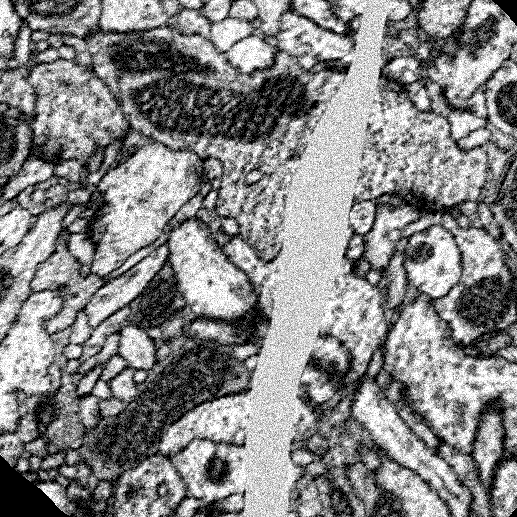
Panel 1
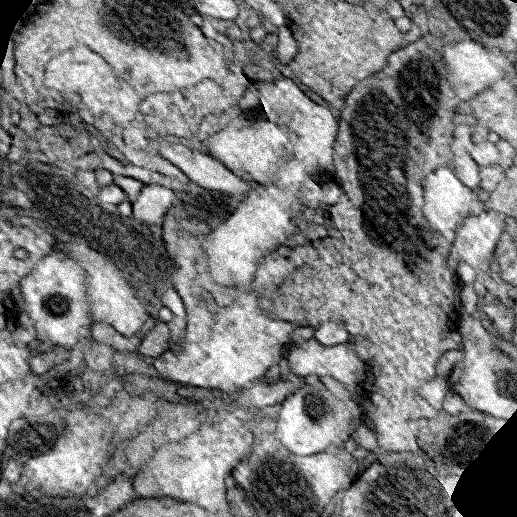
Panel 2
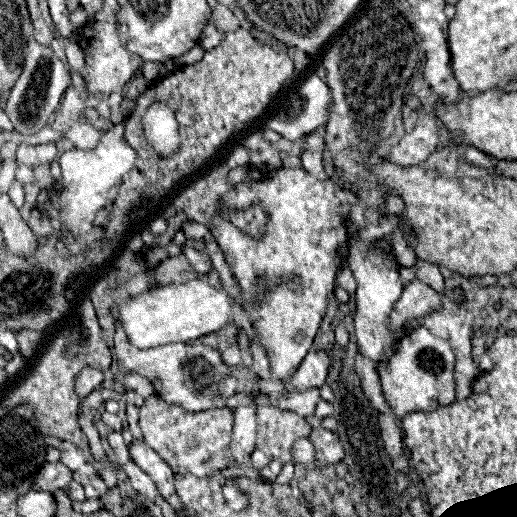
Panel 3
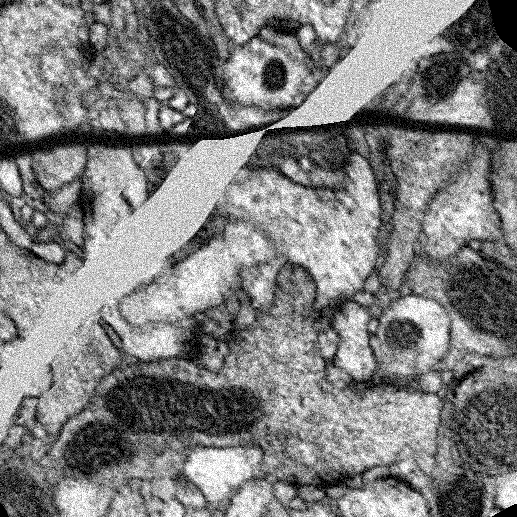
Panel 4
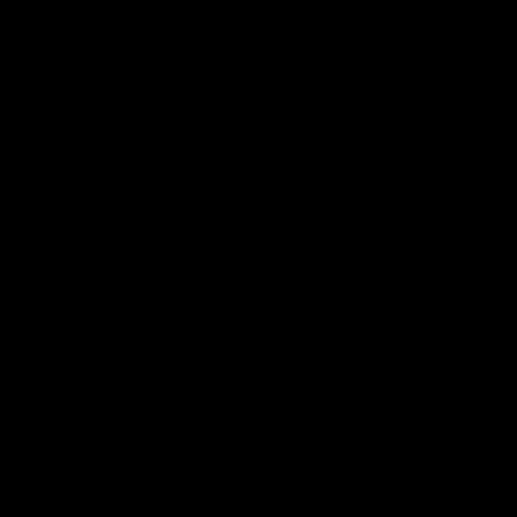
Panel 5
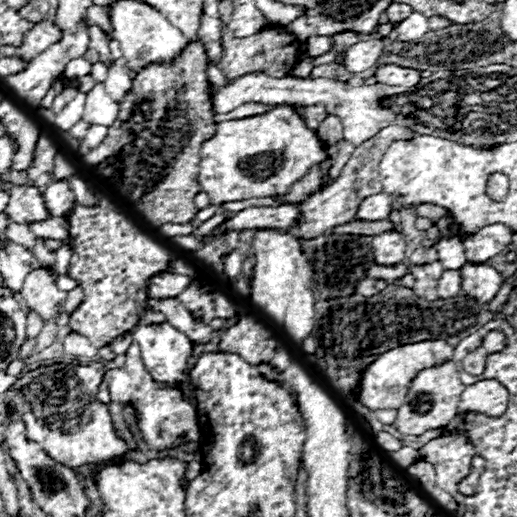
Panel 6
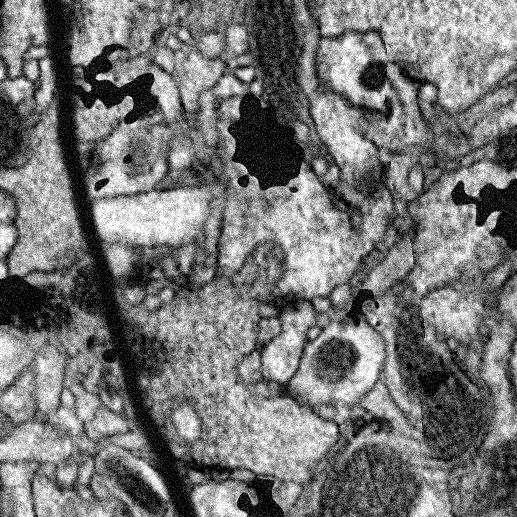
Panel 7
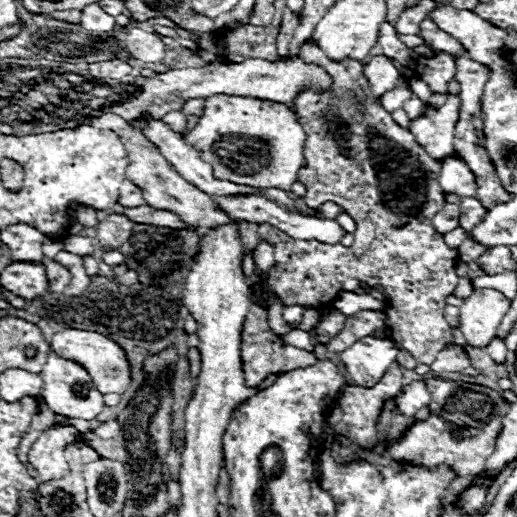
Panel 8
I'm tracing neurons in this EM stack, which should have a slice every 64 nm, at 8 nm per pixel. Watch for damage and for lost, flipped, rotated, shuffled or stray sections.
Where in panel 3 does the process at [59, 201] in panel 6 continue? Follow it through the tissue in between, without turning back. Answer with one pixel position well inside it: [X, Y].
[145, 30]

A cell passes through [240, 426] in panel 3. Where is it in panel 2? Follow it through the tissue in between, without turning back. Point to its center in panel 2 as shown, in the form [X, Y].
[208, 174]

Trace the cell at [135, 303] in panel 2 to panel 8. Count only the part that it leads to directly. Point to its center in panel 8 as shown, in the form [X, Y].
[102, 357]

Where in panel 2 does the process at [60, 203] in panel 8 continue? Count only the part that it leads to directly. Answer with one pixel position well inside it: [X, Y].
[79, 71]

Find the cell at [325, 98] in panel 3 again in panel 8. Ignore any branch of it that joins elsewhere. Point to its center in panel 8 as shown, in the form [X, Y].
[367, 360]

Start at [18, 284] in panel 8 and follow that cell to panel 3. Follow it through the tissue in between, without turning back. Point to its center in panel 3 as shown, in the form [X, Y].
[303, 451]

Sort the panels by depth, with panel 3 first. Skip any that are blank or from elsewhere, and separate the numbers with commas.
3, 7, 4, 2, 1, 6, 8

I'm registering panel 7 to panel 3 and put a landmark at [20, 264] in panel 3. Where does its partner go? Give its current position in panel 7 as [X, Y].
[41, 336]

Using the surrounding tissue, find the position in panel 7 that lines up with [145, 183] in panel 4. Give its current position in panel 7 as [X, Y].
[191, 155]

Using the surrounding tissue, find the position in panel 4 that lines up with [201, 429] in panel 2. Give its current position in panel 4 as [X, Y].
[422, 212]

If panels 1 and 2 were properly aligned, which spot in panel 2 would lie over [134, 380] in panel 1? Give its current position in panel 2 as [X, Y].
[120, 204]

